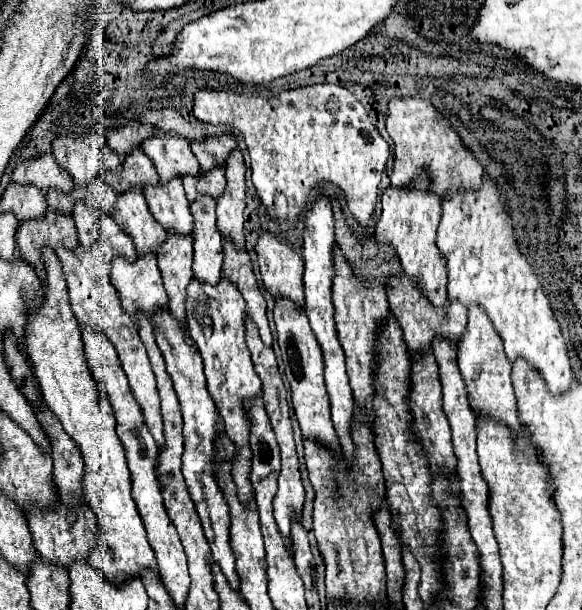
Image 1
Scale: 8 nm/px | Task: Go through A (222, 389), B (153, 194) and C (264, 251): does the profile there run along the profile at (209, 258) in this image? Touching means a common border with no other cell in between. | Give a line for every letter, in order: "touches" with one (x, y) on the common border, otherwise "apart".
A: touches (206, 281)
B: touches (191, 217)
C: apart

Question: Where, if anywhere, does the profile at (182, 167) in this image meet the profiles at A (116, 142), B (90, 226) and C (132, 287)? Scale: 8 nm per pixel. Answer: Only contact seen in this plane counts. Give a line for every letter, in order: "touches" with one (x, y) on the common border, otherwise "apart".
A: touches (148, 137)
B: apart
C: apart

